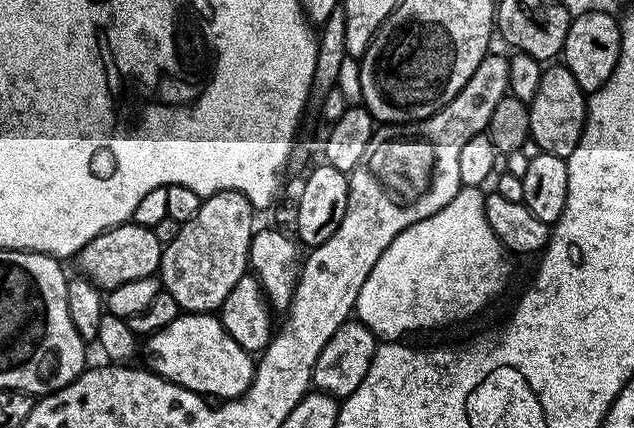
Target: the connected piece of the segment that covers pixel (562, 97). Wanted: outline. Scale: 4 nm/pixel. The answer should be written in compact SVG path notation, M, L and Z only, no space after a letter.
M562 66L544 67L541 84L537 86L537 94L529 105L529 126L531 140L534 147L541 152L548 152L554 156L567 157L573 154L577 142L583 133L585 118L587 117L587 96L577 86L577 78L569 74L569 70Z

